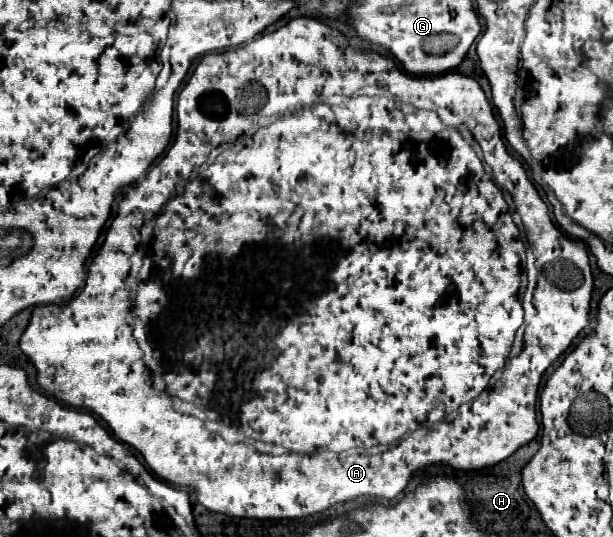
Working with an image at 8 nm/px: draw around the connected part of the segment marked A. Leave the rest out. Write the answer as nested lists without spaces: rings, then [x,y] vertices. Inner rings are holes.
[[[297,17],[291,19],[285,27],[259,35],[247,45],[223,53],[207,53],[201,57],[199,65],[177,97],[177,133],[173,145],[167,149],[163,159],[153,165],[153,169],[149,169],[145,179],[139,179],[133,189],[127,191],[127,197],[119,201],[117,217],[107,231],[105,243],[91,261],[83,291],[71,299],[69,305],[47,305],[45,309],[35,309],[27,329],[19,339],[19,347],[35,365],[37,385],[43,391],[59,399],[63,405],[97,413],[111,427],[117,439],[129,443],[143,455],[147,465],[159,477],[173,485],[193,487],[197,501],[209,512],[249,519],[293,519],[313,515],[337,503],[353,501],[359,497],[391,501],[409,485],[415,473],[425,471],[427,467],[445,465],[459,471],[491,467],[535,439],[539,431],[535,405],[541,377],[589,325],[591,291],[593,275],[589,269],[585,245],[565,237],[553,225],[549,209],[529,181],[523,165],[519,159],[509,155],[501,139],[499,123],[495,121],[477,79],[459,71],[431,77],[411,75],[385,55],[353,49],[349,45],[349,37],[345,37],[339,29],[325,25],[319,19]],[[477,155],[483,155],[485,163],[491,165],[493,174],[483,169],[483,163]],[[141,226],[154,226],[150,240],[142,240]],[[521,236],[529,239],[537,257],[535,265],[541,275],[533,295],[537,315],[527,325],[523,351],[517,356],[511,356],[509,353],[513,349],[515,333],[523,325],[521,299],[527,289],[527,251]],[[140,249],[145,252],[145,259],[137,275],[139,287],[131,292],[123,285],[123,279],[131,267],[131,253]],[[275,251],[287,251],[289,255],[269,255]],[[171,297],[179,297],[181,309],[171,307]],[[145,323],[151,331],[153,347],[161,351],[163,363],[169,365],[169,373],[163,371],[167,393],[177,399],[181,399],[181,395],[185,395],[185,399],[209,399],[207,417],[225,423],[225,432],[211,433],[199,419],[173,411],[169,395],[153,389],[153,376],[143,361],[145,351],[140,346],[145,341],[149,344]],[[503,365],[501,379],[493,388],[489,388],[489,392],[485,391],[493,373]],[[481,391],[484,392],[473,403],[461,405],[469,399],[475,399]]]

